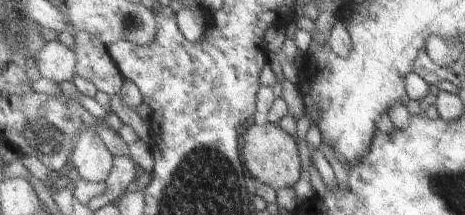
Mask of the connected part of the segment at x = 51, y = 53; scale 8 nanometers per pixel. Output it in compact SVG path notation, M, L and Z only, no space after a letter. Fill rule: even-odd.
M50 41L33 60L43 75L57 84L74 81L78 76L78 55L74 49L58 41Z

